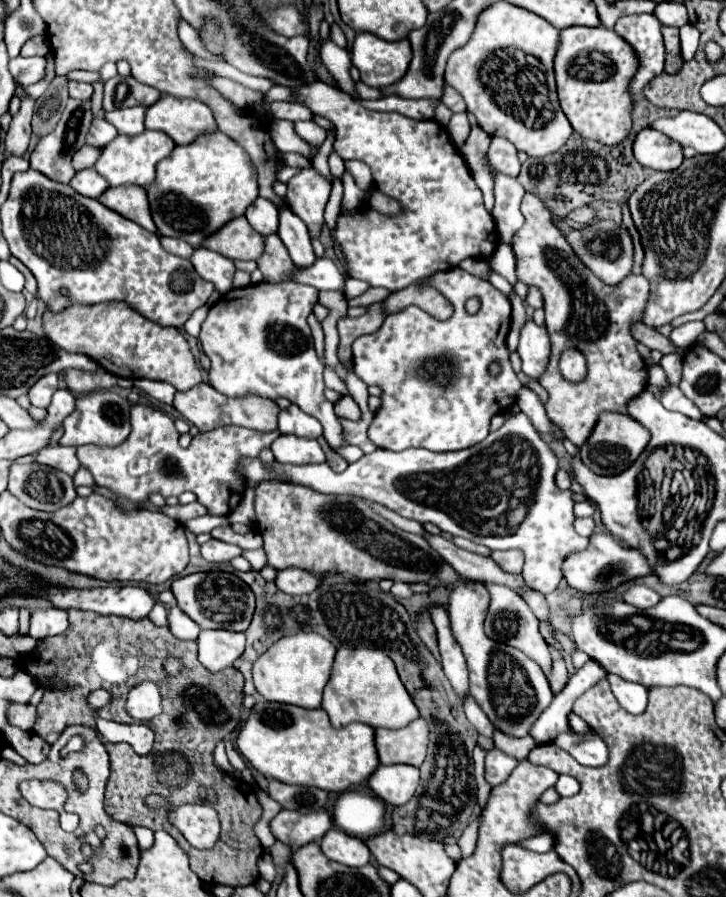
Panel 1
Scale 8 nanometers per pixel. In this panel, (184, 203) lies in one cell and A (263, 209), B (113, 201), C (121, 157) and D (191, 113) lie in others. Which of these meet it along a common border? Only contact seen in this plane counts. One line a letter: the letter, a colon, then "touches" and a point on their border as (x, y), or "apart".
A: touches (249, 205)
B: touches (150, 211)
C: touches (156, 166)
D: touches (197, 138)

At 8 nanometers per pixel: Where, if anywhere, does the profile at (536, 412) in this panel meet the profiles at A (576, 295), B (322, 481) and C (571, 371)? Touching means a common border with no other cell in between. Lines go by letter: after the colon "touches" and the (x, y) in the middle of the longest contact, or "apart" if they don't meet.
A: touches (552, 422)
B: touches (530, 421)
C: apart

